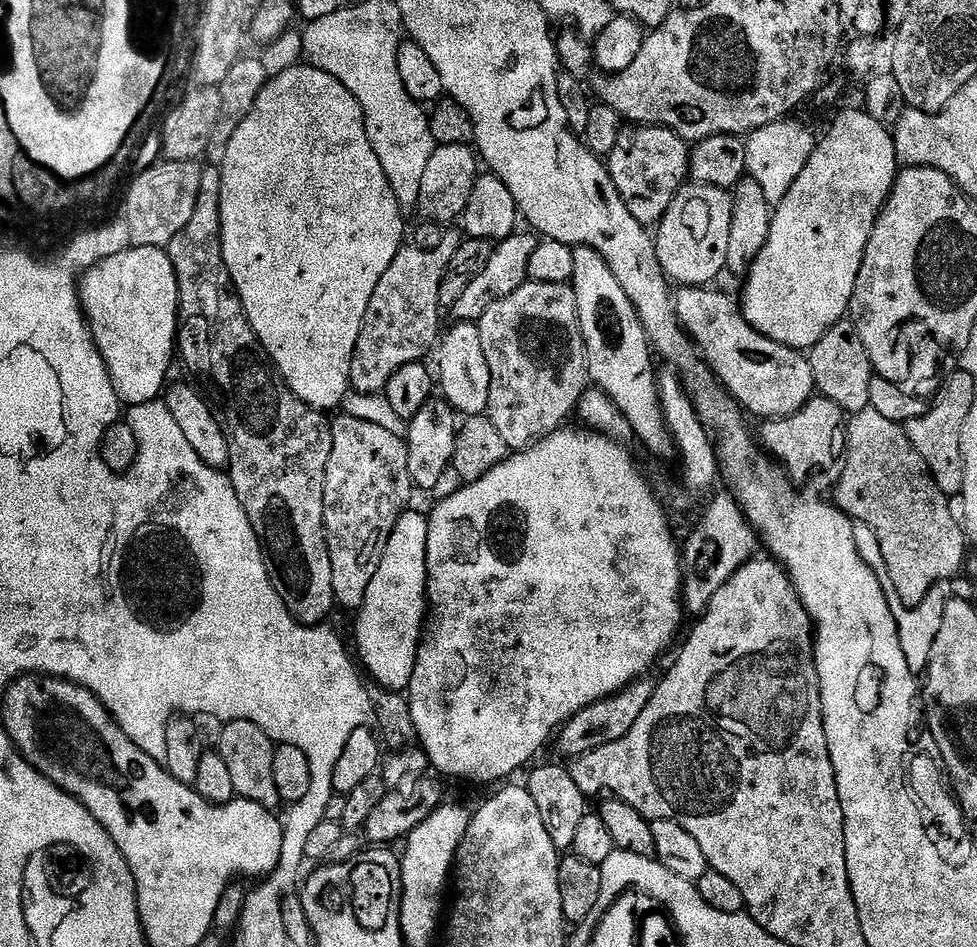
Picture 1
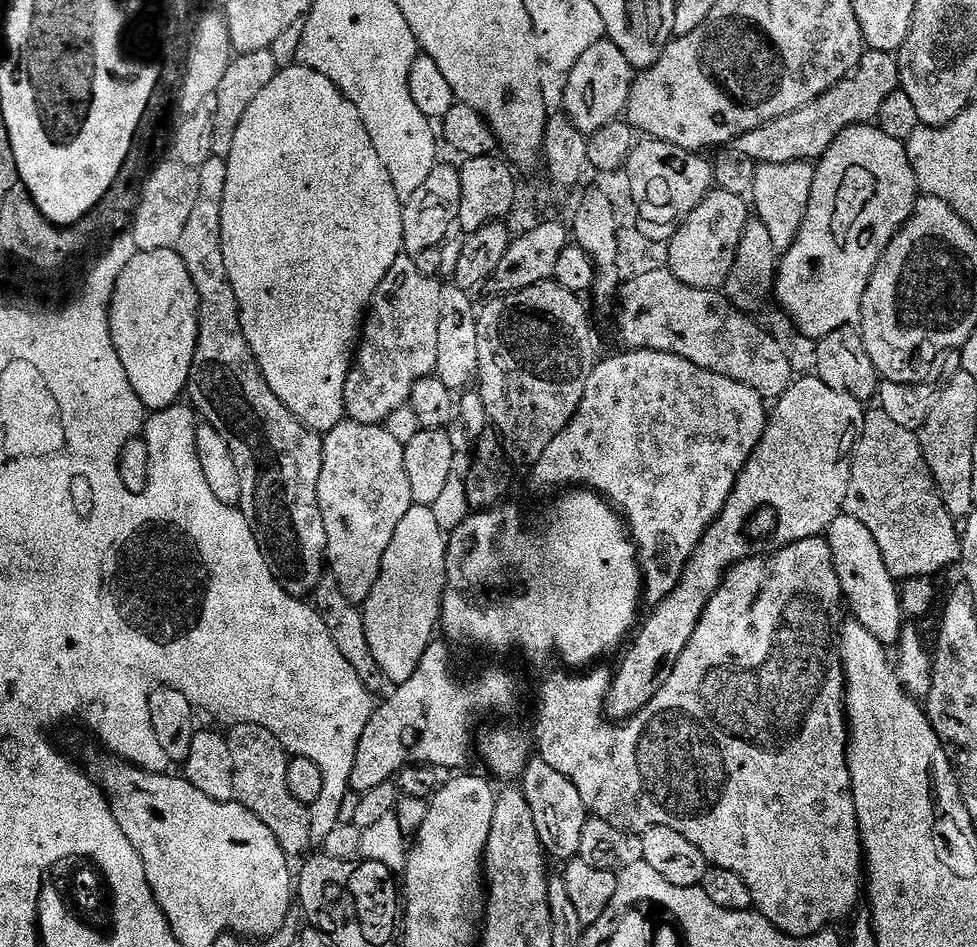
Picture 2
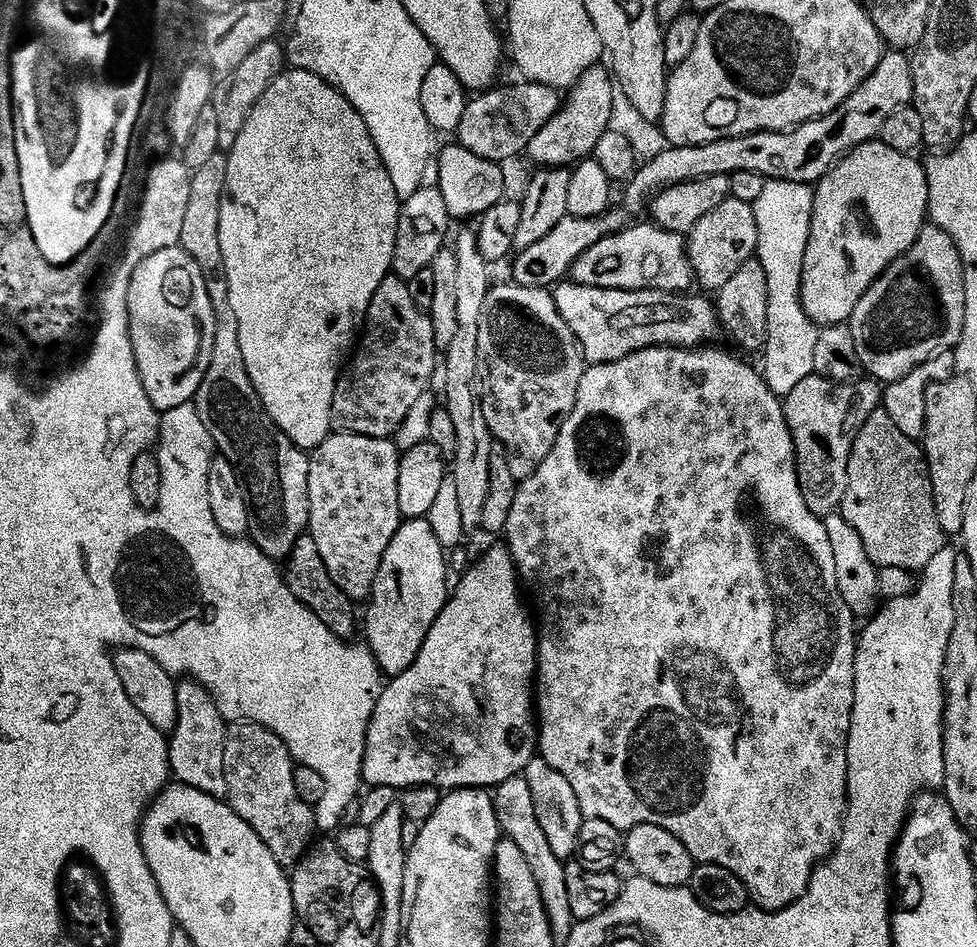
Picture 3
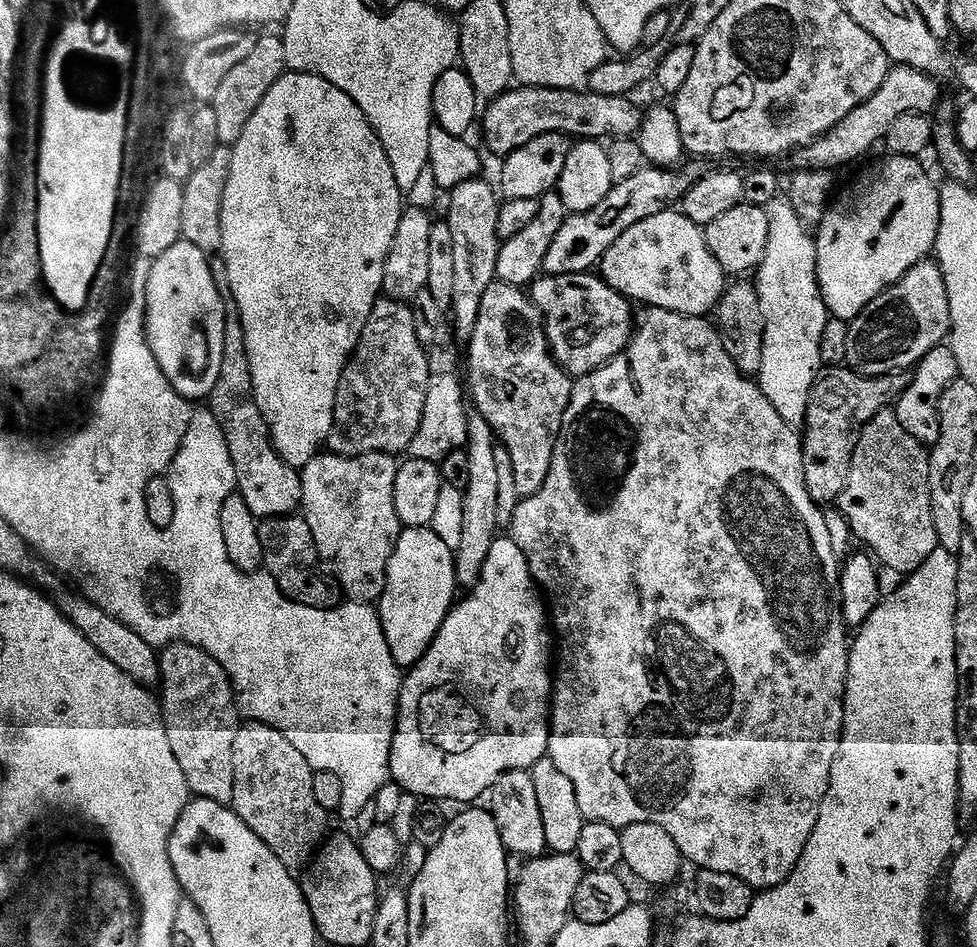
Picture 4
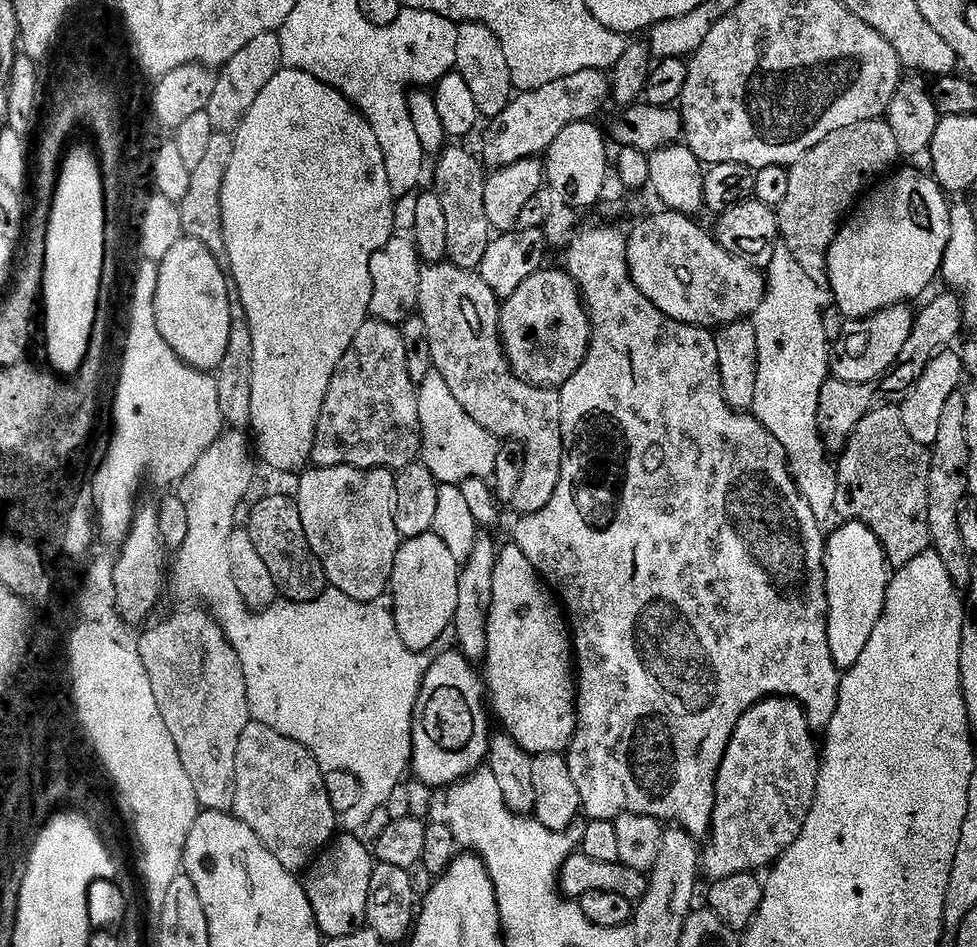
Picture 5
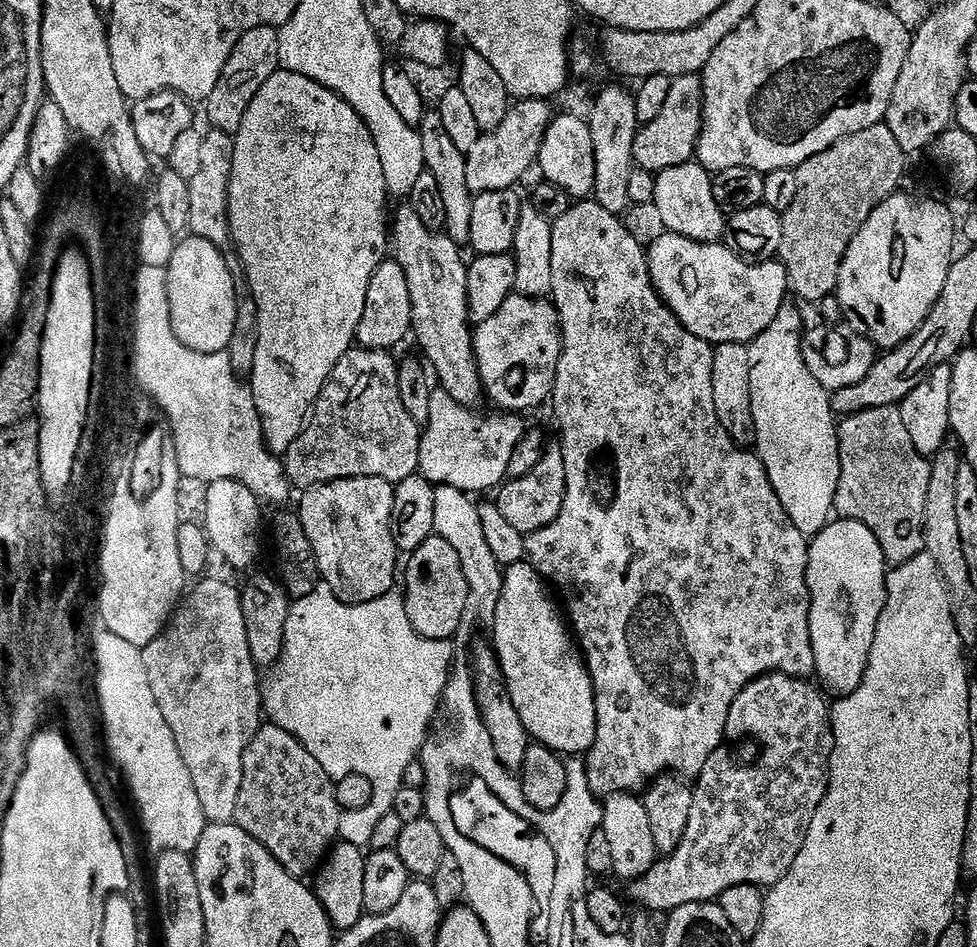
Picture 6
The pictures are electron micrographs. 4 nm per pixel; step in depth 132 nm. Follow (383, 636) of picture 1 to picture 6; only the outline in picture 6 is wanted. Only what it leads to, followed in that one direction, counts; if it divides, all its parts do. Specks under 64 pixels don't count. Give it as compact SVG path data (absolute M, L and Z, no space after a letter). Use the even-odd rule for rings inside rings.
M434 534L407 560L408 569L402 572L402 595L414 630L431 640L452 640L455 632L461 631L468 597L466 574L462 574L462 562L454 554L454 546Z

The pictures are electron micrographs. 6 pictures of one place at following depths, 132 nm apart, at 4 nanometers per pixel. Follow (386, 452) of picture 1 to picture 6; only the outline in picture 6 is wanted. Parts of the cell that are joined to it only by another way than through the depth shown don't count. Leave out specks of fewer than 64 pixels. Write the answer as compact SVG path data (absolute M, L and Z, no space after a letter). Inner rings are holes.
M346 478L329 484L318 484L303 493L298 507L302 530L314 546L314 558L317 559L319 579L332 587L332 592L344 604L365 604L382 598L382 594L393 591L398 584L396 556L398 549L392 533L392 511L394 510L394 485L386 478Z

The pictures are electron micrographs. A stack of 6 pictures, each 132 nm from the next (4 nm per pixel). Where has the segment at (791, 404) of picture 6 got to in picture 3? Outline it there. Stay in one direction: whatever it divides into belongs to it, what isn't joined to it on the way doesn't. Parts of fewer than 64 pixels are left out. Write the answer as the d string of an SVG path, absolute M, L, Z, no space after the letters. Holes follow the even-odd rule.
M769 180L762 186L758 202L752 205L754 222L758 222L758 246L755 259L766 270L766 322L768 341L762 359L764 381L774 395L788 396L802 378L813 375L814 349L818 346L820 328L802 306L802 266L806 262L806 246L810 242L810 226L814 214L813 185L802 182Z

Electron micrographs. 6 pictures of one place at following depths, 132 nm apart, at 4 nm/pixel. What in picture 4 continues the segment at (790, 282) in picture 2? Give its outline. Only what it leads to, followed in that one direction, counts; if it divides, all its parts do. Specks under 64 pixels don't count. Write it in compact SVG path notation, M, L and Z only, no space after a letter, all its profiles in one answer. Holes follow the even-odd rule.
M885 155L885 160L880 160L876 164L876 172L864 172L840 197L831 201L830 207L818 223L818 227L814 232L816 242L816 280L820 284L822 290L822 298L824 304L828 308L829 317L838 320L851 321L858 314L862 314L862 310L866 306L870 306L870 302L874 302L874 298L878 298L878 294L882 294L890 286L894 286L899 282L908 271L920 260L929 259L933 255L936 247L936 239L938 238L938 230L940 229L940 188L938 184L928 177L926 169L920 165L919 159L911 156L893 156Z

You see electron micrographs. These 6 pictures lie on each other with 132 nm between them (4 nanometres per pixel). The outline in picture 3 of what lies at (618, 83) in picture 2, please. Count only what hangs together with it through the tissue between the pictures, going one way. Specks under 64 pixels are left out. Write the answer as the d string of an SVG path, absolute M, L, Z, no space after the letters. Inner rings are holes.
M597 66L586 70L586 74L582 74L578 82L572 85L558 114L554 114L554 118L550 118L550 122L546 122L546 126L542 126L542 130L538 130L536 137L529 142L527 159L532 159L541 169L567 169L589 159L595 153L598 138L610 131L611 124L608 123L612 120L612 107L616 104L616 96L618 100L614 76L607 67Z

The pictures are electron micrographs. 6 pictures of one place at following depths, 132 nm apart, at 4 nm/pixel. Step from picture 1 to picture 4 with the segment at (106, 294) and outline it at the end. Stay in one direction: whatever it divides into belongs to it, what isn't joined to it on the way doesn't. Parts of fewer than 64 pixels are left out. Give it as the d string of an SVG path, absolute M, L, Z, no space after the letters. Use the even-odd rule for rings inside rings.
M182 238L170 246L166 254L153 259L149 282L145 288L144 334L148 337L148 346L162 374L166 376L166 382L189 402L203 401L211 396L214 382L218 382L218 374L222 370L224 299L218 294L218 286L214 286L209 259L209 253L198 250L198 246Z

